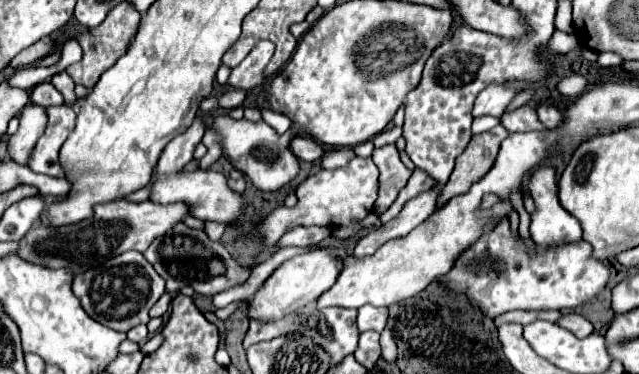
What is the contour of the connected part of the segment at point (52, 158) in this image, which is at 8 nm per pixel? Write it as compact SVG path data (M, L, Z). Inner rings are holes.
M47 107L47 129L41 135L41 139L35 143L27 167L35 173L51 175L51 177L65 177L65 169L59 161L59 149L65 143L65 139L75 128L76 113L67 107Z

